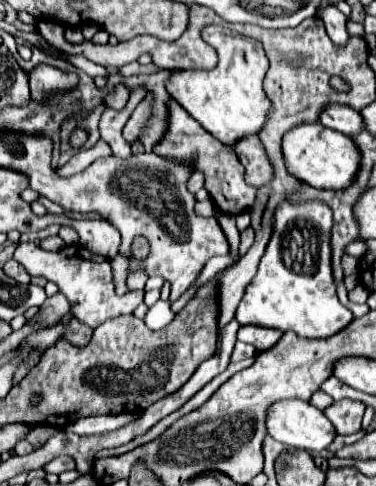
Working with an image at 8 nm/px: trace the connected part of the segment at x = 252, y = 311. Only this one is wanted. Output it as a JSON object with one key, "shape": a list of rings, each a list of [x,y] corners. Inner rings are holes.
{"shape":[[[288,200],[280,202],[272,218],[272,236],[266,246],[266,252],[260,260],[258,272],[248,284],[240,306],[236,310],[236,320],[242,324],[256,324],[278,330],[294,330],[302,338],[326,338],[348,326],[352,322],[352,312],[340,304],[336,296],[334,276],[332,276],[332,248],[330,248],[330,232],[332,232],[332,210],[328,204],[320,200],[306,200],[292,204]]]}

